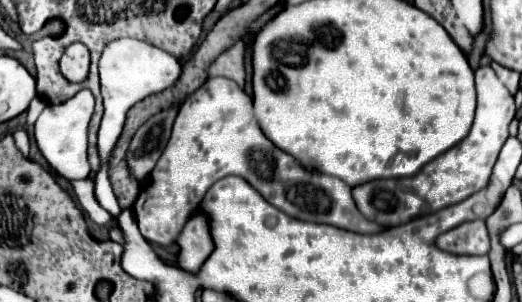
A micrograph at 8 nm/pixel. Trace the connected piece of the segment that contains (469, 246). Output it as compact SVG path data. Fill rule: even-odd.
M474 220L440 234L434 244L450 254L488 254L490 234L484 220Z

